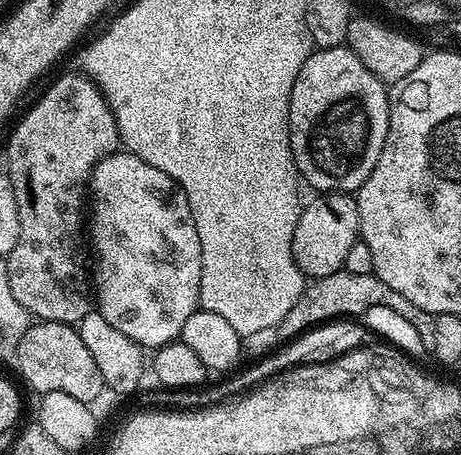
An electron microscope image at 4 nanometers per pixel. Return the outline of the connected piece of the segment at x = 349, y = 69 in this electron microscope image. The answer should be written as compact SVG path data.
M343 46L313 49L290 92L288 135L297 171L316 192L355 192L370 176L388 131L389 87Z

